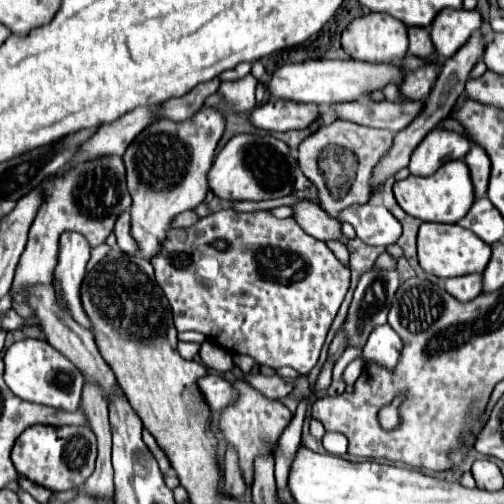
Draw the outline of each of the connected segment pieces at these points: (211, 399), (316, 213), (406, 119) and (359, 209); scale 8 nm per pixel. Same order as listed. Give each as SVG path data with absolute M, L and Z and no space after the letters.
M217 374L203 376L197 380L197 386L211 412L219 412L225 404L229 404L229 400L233 400L233 388L229 388L229 382Z
M299 200L295 204L291 204L293 208L293 218L297 220L297 224L313 238L319 240L339 240L341 236L341 226L335 220L329 220L329 216L325 216L325 212L319 208L319 204L309 202L309 200Z
M359 98L353 102L339 102L329 108L341 120L357 122L357 124L369 126L369 128L385 128L385 130L391 130L393 134L397 134L399 130L403 130L405 126L411 124L411 120L413 120L413 116L417 116L417 112L421 112L423 102L409 100L409 104L389 104L387 100L373 102L369 98Z
M355 204L341 212L341 220L349 222L357 236L369 246L389 246L401 236L399 220L381 204Z

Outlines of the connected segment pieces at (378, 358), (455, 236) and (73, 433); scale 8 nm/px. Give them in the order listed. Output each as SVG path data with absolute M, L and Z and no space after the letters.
M381 324L375 326L367 344L363 346L363 356L367 360L379 362L387 368L393 368L393 364L397 364L397 356L401 352L401 338L393 332L393 328L389 324Z
M423 222L417 236L417 252L419 252L421 268L439 278L483 274L491 260L491 248L483 240L479 240L473 232L461 228L459 224L451 226L451 224Z
M29 426L17 440L11 452L11 460L19 476L45 486L53 492L71 490L83 486L83 482L93 474L97 458L97 440L89 426Z

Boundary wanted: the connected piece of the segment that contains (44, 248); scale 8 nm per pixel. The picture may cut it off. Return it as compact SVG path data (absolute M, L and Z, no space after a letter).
M109 156L105 160L93 160L93 164L81 164L71 172L65 172L53 180L45 180L45 206L39 208L31 230L25 252L15 270L11 300L27 304L27 286L51 284L53 270L57 264L57 242L65 230L81 232L95 248L105 242L111 234L117 216L131 206L131 196L125 186L125 166L121 156Z

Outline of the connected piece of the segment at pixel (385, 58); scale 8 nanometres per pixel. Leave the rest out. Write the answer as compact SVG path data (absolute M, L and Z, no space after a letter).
M365 14L355 18L341 36L343 50L353 60L363 62L399 62L407 54L407 26L389 14Z

